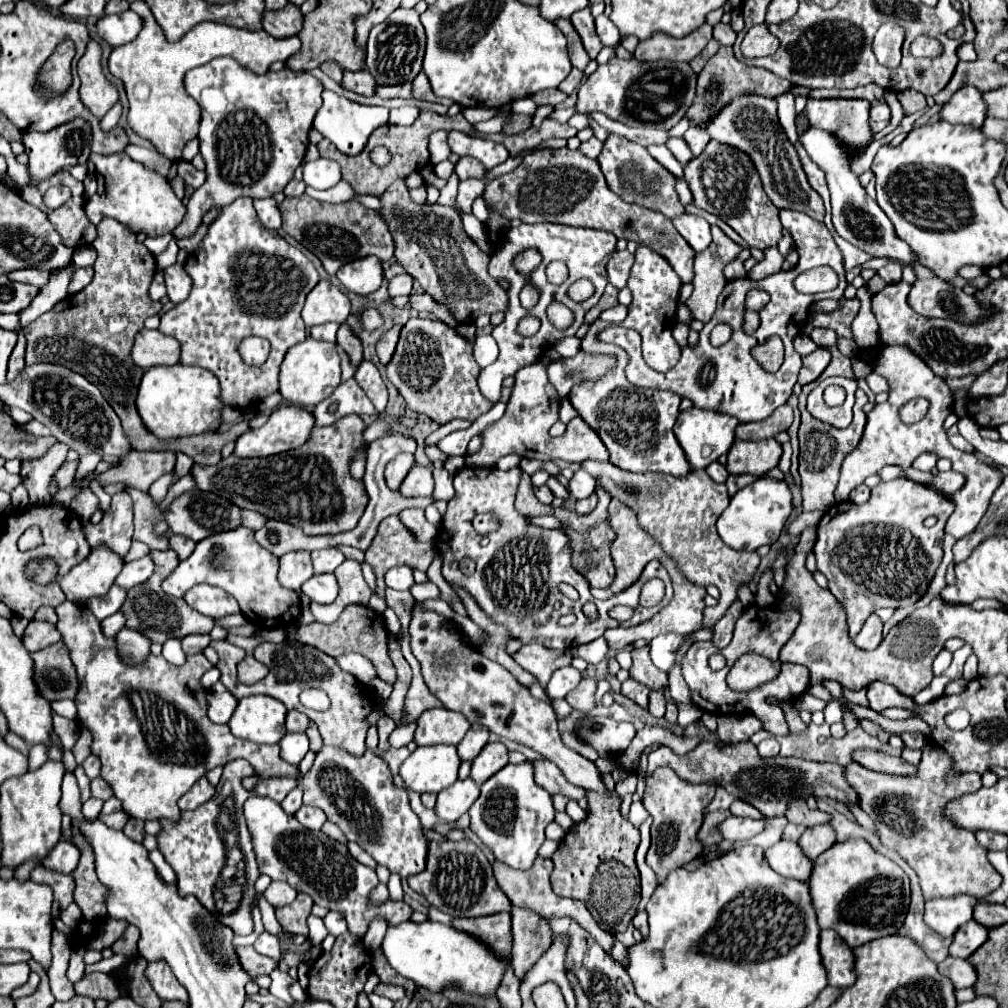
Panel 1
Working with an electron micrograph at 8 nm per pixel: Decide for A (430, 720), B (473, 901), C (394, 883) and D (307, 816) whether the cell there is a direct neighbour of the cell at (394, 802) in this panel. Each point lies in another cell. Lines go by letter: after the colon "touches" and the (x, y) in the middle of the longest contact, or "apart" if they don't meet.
A: apart
B: touches (425, 862)
C: touches (397, 873)
D: touches (318, 808)

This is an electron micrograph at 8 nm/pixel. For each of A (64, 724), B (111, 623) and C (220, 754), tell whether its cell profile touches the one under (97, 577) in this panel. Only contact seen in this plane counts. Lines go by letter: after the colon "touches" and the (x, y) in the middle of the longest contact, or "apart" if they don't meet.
A: apart
B: apart
C: touches (75, 602)

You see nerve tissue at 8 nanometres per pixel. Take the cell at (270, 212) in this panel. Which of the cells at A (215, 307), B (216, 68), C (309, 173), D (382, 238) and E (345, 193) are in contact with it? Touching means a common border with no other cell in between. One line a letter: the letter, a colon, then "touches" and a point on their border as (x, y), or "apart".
A: touches (260, 219)
B: touches (263, 197)
C: apart
D: touches (280, 214)
E: apart

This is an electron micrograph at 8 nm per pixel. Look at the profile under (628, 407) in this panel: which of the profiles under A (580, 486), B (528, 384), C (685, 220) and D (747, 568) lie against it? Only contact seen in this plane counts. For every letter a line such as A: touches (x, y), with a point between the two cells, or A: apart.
A: apart
B: touches (596, 434)
C: apart
D: touches (648, 471)

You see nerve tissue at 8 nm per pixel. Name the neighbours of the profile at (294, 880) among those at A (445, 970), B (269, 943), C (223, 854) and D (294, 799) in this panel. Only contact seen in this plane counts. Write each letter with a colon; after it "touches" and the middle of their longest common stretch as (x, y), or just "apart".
A: touches (398, 923)
B: apart
C: touches (248, 827)
D: touches (285, 812)

